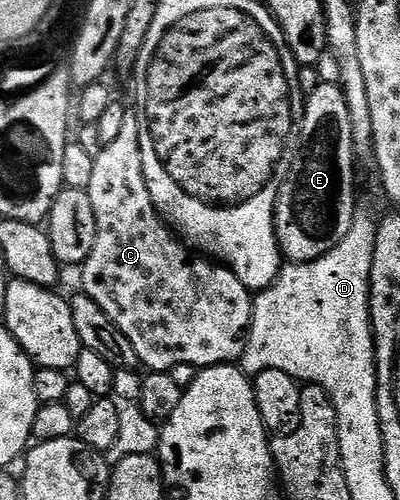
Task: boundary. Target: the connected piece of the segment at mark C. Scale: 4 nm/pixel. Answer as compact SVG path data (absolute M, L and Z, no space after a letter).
M127 114L123 118L123 126L120 133L115 138L115 142L104 145L101 153L93 158L93 169L87 181L87 191L91 198L91 210L95 210L95 246L91 246L91 254L86 258L85 263L80 265L81 284L84 295L90 296L95 302L99 302L99 307L123 334L127 334L127 342L135 346L135 354L142 365L146 364L149 372L171 372L175 366L187 363L195 366L198 370L210 368L216 364L227 364L240 361L245 352L245 339L249 331L249 324L253 320L253 301L248 288L239 282L239 278L232 270L226 268L220 262L214 262L201 254L194 254L174 233L170 225L166 224L157 213L155 202L151 198L151 190L147 190L147 178L143 178L143 154L139 150L139 126L137 117L133 114Z

